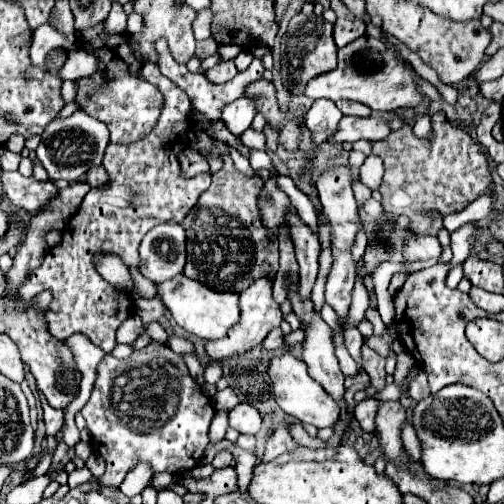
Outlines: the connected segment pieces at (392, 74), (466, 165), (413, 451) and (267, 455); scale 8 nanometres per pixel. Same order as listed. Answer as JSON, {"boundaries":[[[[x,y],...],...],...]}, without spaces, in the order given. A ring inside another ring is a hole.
{"boundaries":[[[[362,36],[338,52],[338,68],[336,70],[322,74],[322,76],[314,78],[312,82],[308,82],[306,96],[312,100],[326,98],[332,102],[354,100],[354,102],[370,106],[376,112],[392,112],[398,108],[416,108],[422,104],[424,94],[418,92],[416,80],[418,78],[416,78],[414,70],[408,64],[400,62],[400,58],[396,58],[384,46],[382,40]]],[[[410,124],[390,132],[384,140],[372,142],[374,154],[384,160],[384,178],[380,184],[384,216],[376,218],[380,224],[394,224],[396,216],[408,216],[410,226],[406,230],[414,234],[437,236],[442,230],[442,216],[462,212],[478,196],[494,196],[492,176],[488,170],[488,158],[480,144],[460,126],[446,124],[434,128],[430,138],[418,138]],[[438,212],[438,216],[430,216]]],[[[406,424],[404,428],[406,428],[404,430],[404,448],[408,450],[408,454],[414,462],[420,462],[420,440],[416,438],[416,430],[412,424]]],[[[280,424],[278,430],[274,430],[274,434],[270,436],[270,440],[266,442],[266,450],[264,450],[262,460],[268,462],[268,460],[272,460],[272,458],[276,458],[276,456],[280,456],[280,454],[284,454],[288,450],[298,448],[298,444],[288,434],[288,426],[290,424]]]]}

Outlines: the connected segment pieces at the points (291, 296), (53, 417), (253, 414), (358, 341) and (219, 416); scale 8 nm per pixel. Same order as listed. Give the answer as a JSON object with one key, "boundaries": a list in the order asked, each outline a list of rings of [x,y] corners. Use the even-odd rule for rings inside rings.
{"boundaries":[[[[286,274],[286,292],[288,292],[288,300],[292,304],[292,312],[298,316],[300,320],[300,328],[304,328],[306,336],[304,336],[304,344],[302,344],[302,362],[308,366],[308,374],[328,392],[332,394],[332,398],[342,406],[342,416],[340,420],[346,418],[346,406],[344,406],[344,400],[342,400],[342,394],[344,394],[344,374],[340,370],[340,364],[338,364],[338,358],[334,354],[334,342],[332,342],[332,328],[320,318],[320,314],[314,310],[314,304],[312,300],[302,300],[300,298],[300,282],[290,282],[288,280],[290,274]]],[[[39,391],[40,404],[42,404],[43,420],[46,422],[46,434],[54,436],[60,428],[62,428],[62,418],[64,412],[62,410],[54,410],[52,406],[48,406],[45,396]]],[[[238,404],[230,412],[230,428],[238,430],[240,434],[258,434],[262,424],[260,412],[250,404]]],[[[356,326],[344,330],[344,342],[346,342],[346,348],[348,348],[350,356],[354,356],[354,360],[360,360],[360,348],[362,348],[364,338],[362,338],[362,334],[358,332]]],[[[218,410],[216,416],[214,416],[214,420],[212,420],[212,426],[210,426],[210,442],[224,440],[226,430],[228,430],[228,412]]]]}

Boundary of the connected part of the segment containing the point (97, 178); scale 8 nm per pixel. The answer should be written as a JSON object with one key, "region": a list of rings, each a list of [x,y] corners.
{"region":[[[90,168],[88,174],[86,174],[86,180],[90,184],[90,188],[96,188],[96,186],[106,186],[108,184],[108,174],[104,174],[104,168]]]}

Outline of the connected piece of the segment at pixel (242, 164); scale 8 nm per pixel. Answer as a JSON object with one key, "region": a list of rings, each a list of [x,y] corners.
{"region":[[[230,146],[230,158],[232,158],[234,166],[238,168],[238,172],[248,174],[248,176],[256,176],[256,174],[254,174],[254,170],[248,166],[248,160],[246,160],[240,152],[236,152],[236,148],[232,148],[232,146]]]}

